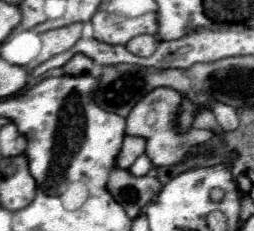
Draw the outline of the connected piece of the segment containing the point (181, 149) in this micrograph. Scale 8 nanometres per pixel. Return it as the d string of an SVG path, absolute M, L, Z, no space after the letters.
M154 88L152 92L144 94L144 97L136 102L136 106L130 110L126 118L125 133L131 136L146 138L145 155L150 158L150 162L154 166L176 164L188 152L196 152L198 146L202 146L204 142L208 142L214 136L212 131L194 128L184 132L184 134L178 134L178 130L174 126L174 118L176 118L178 106L180 106L180 94L178 92L174 92L172 88Z

